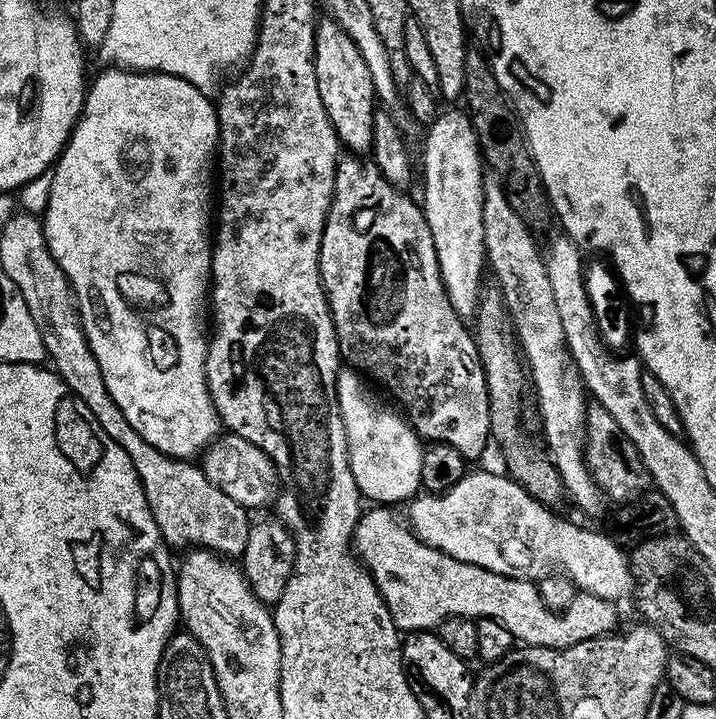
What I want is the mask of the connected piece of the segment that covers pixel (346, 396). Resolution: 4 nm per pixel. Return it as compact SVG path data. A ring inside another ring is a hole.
M350 366L341 367L336 397L347 434L348 461L361 495L374 504L411 499L421 487L422 442L401 413L370 394L367 379Z

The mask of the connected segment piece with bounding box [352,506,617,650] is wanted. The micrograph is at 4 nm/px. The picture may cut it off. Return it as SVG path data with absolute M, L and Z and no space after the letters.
M372 506L369 508L369 512L367 509L356 524L356 533L352 536L354 552L360 563L368 569L372 581L376 583L376 588L382 594L401 633L411 634L421 630L435 629L448 616L467 616L469 618L489 616L502 622L502 626L510 630L512 637L525 645L537 644L543 648L563 650L573 644L581 644L584 640L595 640L597 636L609 635L615 629L612 627L616 624L617 605L611 600L603 600L598 596L592 596L589 592L581 591L574 596L563 611L552 611L543 601L540 589L533 581L503 576L462 562L446 552L430 547L429 544L417 538L416 533L407 523L399 524L396 521L391 507Z

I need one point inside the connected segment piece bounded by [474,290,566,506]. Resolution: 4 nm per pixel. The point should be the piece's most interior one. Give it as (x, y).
(530, 466)

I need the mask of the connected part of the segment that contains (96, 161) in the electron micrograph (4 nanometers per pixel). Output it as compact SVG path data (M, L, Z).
M108 66L105 69L105 72L93 84L91 81L84 98L84 109L80 111L80 119L77 120L76 127L72 130L72 137L68 139L68 145L61 152L60 159L56 161L51 169L50 198L42 213L44 233L54 262L58 262L58 266L62 266L62 270L72 287L72 293L76 295L76 304L80 307L80 321L84 327L90 350L94 354L94 358L98 358L98 370L102 370L102 378L106 382L106 390L110 390L110 398L114 398L114 402L118 402L118 410L122 410L122 414L126 414L126 422L130 422L130 426L134 426L134 430L138 430L138 434L142 434L142 438L146 438L146 442L150 442L150 446L154 446L154 450L158 450L167 456L172 456L175 460L188 462L199 457L204 449L216 439L222 428L216 414L216 408L212 405L212 399L208 393L208 384L204 381L204 363L208 353L208 337L210 335L210 285L212 283L212 245L214 243L214 161L218 156L220 142L220 123L216 118L216 104L213 101L208 101L209 93L205 89L196 87L193 81L183 80L179 74L141 72L139 70L125 70L115 66Z

